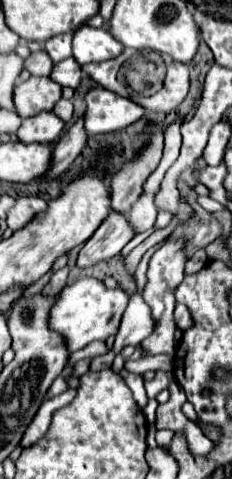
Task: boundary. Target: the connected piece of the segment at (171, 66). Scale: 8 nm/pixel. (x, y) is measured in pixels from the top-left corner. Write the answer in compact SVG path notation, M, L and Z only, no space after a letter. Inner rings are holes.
M165 55L165 65L167 65L167 77L165 85L161 91L157 91L151 97L141 97L139 105L143 105L147 111L159 111L159 113L171 113L175 111L183 99L189 93L189 69L183 63L173 61L171 57ZM179 103L179 105L177 105Z

